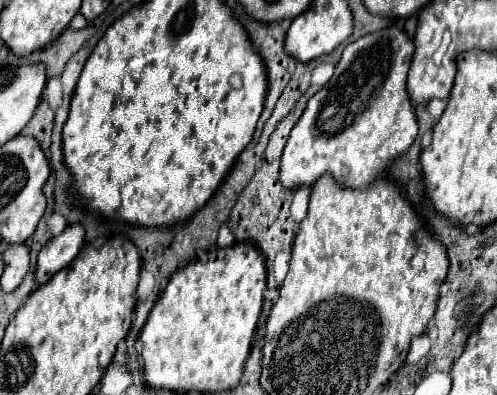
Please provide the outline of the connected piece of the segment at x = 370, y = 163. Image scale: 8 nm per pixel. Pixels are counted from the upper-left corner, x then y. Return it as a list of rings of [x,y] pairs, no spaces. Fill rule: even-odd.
[[[388,27],[378,33],[370,33],[360,37],[358,41],[350,43],[342,59],[336,65],[332,79],[308,101],[308,107],[300,121],[290,131],[288,143],[282,153],[280,165],[280,181],[284,187],[300,187],[312,185],[320,175],[332,173],[334,179],[346,187],[368,187],[386,167],[392,163],[394,157],[406,151],[412,145],[418,123],[416,123],[416,107],[406,91],[406,75],[412,61],[414,43],[406,35],[406,31]]]

